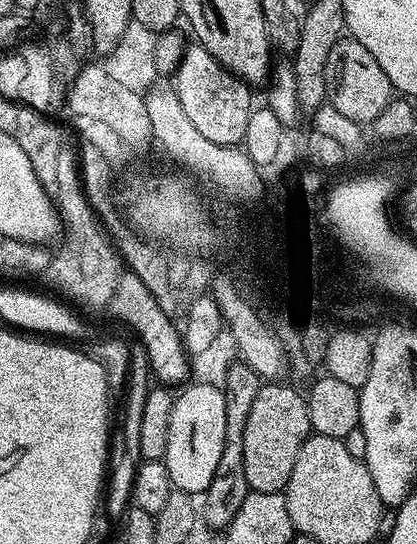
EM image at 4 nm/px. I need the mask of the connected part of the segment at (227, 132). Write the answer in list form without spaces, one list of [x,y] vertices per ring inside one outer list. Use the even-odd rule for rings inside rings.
[[[193,42],[185,46],[184,56],[174,72],[174,86],[178,101],[182,101],[182,110],[202,137],[214,141],[214,145],[235,147],[243,144],[246,125],[250,125],[250,113],[254,109],[253,88],[233,71],[225,69],[202,44]]]

